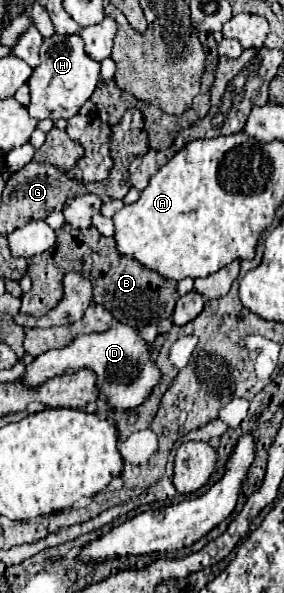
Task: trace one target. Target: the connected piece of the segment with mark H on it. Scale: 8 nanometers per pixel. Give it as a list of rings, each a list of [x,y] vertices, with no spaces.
[[[54,34],[46,38],[40,48],[40,66],[34,68],[28,84],[30,84],[30,116],[36,120],[58,120],[72,118],[84,106],[84,102],[96,90],[100,80],[100,62],[92,60],[84,52],[84,40],[80,34]]]

